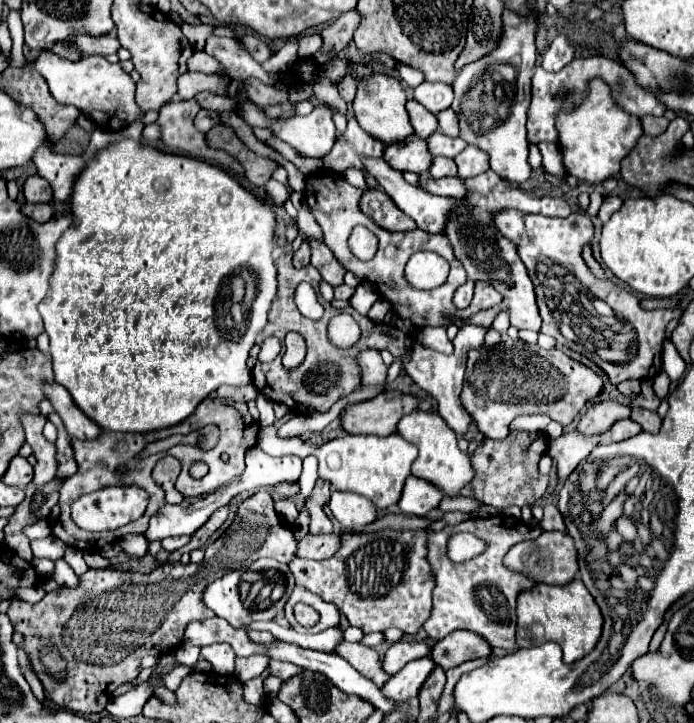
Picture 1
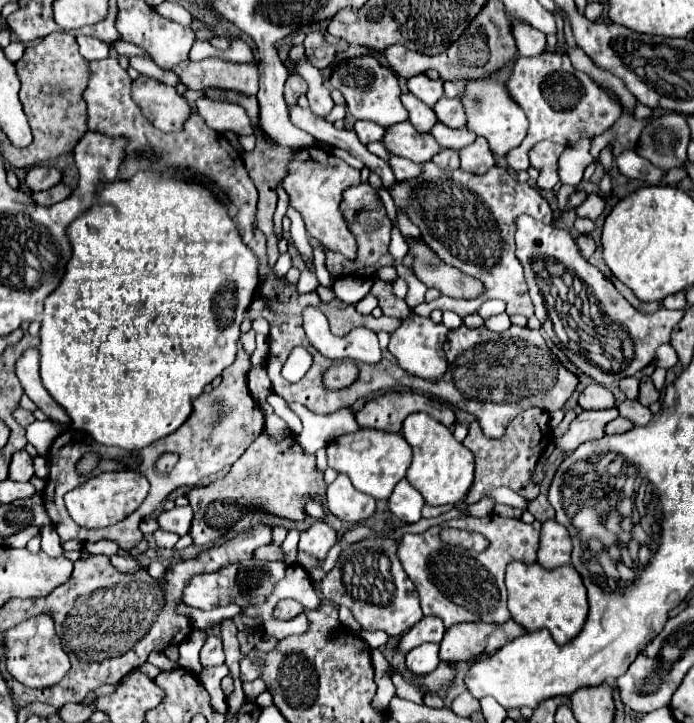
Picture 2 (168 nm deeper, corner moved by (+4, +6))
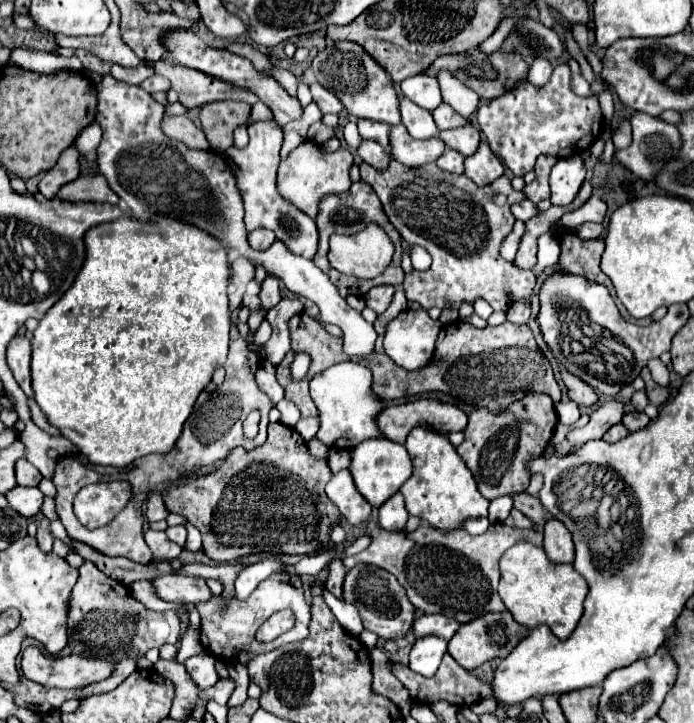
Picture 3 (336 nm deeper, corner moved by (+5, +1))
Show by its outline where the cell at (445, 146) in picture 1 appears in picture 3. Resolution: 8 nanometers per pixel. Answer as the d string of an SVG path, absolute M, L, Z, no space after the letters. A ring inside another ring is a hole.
M466 124L466 126L462 126L462 128L444 130L444 132L440 132L438 136L440 136L440 140L442 140L448 148L460 152L462 156L472 156L472 154L476 152L478 144L480 144L480 132L478 132L478 128L472 126L472 124Z

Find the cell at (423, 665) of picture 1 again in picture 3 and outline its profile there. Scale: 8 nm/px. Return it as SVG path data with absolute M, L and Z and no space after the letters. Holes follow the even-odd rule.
M424 636L416 640L416 644L410 650L410 668L422 676L436 674L440 660L446 652L446 644L448 642L440 636Z

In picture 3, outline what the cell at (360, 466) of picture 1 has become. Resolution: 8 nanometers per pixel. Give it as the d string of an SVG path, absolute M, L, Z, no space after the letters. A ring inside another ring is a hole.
M374 438L358 444L352 450L352 466L350 466L354 484L358 492L374 506L382 506L390 496L394 496L400 486L412 476L412 460L406 452L406 448L398 442L392 442L388 438Z

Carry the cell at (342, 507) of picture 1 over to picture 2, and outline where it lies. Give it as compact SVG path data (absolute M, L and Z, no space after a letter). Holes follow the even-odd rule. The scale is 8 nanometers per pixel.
M339 475L327 487L327 509L345 523L361 523L375 515L375 499L357 491L349 477Z

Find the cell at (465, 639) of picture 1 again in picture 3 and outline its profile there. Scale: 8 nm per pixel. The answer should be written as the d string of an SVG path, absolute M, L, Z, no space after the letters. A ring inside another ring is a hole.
M508 610L504 612L488 612L468 624L462 624L460 630L456 632L456 636L448 642L448 654L466 670L474 670L478 666L482 666L488 660L494 658L506 658L512 648L524 638L528 636L528 628L518 624L512 614Z

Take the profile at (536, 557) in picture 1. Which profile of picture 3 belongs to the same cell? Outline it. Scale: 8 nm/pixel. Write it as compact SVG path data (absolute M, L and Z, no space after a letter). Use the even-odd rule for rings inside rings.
M550 518L544 526L544 550L552 562L572 562L574 560L572 534L556 518Z

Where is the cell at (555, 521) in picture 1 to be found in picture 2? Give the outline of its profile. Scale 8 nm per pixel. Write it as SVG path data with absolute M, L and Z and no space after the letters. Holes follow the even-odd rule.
M539 495L537 499L529 501L527 511L531 511L533 517L535 517L539 523L545 523L547 519L555 519L555 511L553 511L553 507L549 505L547 495Z

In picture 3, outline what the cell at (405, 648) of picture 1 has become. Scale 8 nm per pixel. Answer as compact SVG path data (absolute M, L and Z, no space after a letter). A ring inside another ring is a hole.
M424 614L414 620L412 628L414 628L416 638L428 636L428 634L440 634L446 640L450 640L456 634L456 630L460 628L460 622L456 622L454 618L448 618L444 614Z

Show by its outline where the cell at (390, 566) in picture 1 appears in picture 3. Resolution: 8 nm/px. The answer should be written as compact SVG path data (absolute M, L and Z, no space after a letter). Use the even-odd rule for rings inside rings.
M354 566L352 570L348 570L344 580L344 602L354 604L360 610L364 628L370 632L376 632L384 640L402 638L414 622L416 608L408 602L404 588L398 586L392 574L376 566Z

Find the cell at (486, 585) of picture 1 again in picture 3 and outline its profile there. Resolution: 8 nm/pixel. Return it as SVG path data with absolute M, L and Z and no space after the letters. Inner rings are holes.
M368 522L366 530L370 546L352 558L346 558L346 568L354 568L356 564L378 566L398 578L408 600L418 610L424 614L448 614L462 624L478 618L480 614L500 612L506 608L498 596L500 556L520 540L542 544L540 532L516 530L504 524L492 524L482 536L470 536L466 530L440 534L440 530L428 524L420 524L414 532L386 532L376 522Z

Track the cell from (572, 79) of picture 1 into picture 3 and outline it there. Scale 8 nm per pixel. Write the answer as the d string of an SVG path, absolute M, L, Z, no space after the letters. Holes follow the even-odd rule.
M566 64L554 68L552 78L544 88L522 82L516 90L482 104L476 112L476 122L492 152L514 172L514 176L530 172L540 154L550 154L554 158L582 154L600 136L604 124L598 98L580 98L570 90L570 68Z

